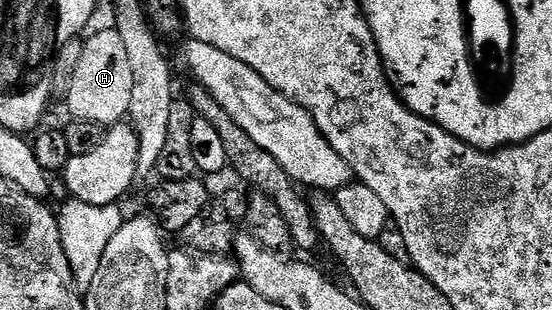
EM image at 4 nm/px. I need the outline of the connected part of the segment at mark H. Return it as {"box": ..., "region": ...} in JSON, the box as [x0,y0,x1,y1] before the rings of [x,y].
{"box":[67,29,133,125],"region":[[[109,29],[109,31],[95,32],[84,42],[83,57],[80,58],[79,65],[75,68],[67,92],[72,118],[102,125],[122,122],[129,114],[133,88],[131,60],[127,58],[123,37],[119,37],[116,29]]]}

